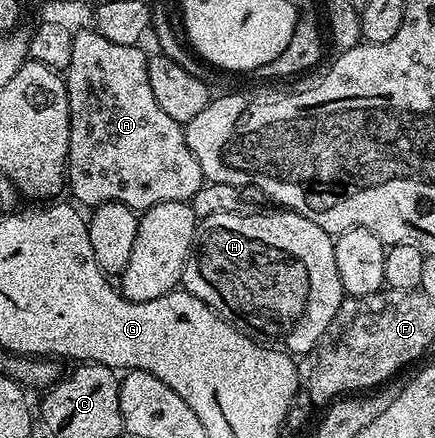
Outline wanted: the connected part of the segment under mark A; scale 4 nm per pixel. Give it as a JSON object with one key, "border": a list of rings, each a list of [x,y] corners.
{"border":[[[95,29],[77,30],[72,40],[74,50],[64,79],[70,117],[66,187],[69,192],[72,190],[71,198],[77,204],[85,203],[88,209],[98,208],[103,203],[121,203],[137,213],[166,201],[191,201],[206,182],[202,165],[198,165],[198,157],[190,153],[190,145],[186,145],[182,124],[159,107],[150,89],[149,56],[143,55],[139,46],[114,45],[114,41],[106,41]]]}

